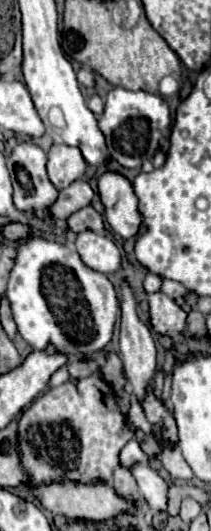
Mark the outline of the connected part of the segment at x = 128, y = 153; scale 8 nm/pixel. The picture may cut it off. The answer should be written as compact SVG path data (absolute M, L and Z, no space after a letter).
M113 88L105 100L105 112L99 118L99 128L105 134L107 150L113 160L125 168L141 168L143 160L153 160L159 150L163 132L171 126L171 114L167 102L159 94L145 90Z

